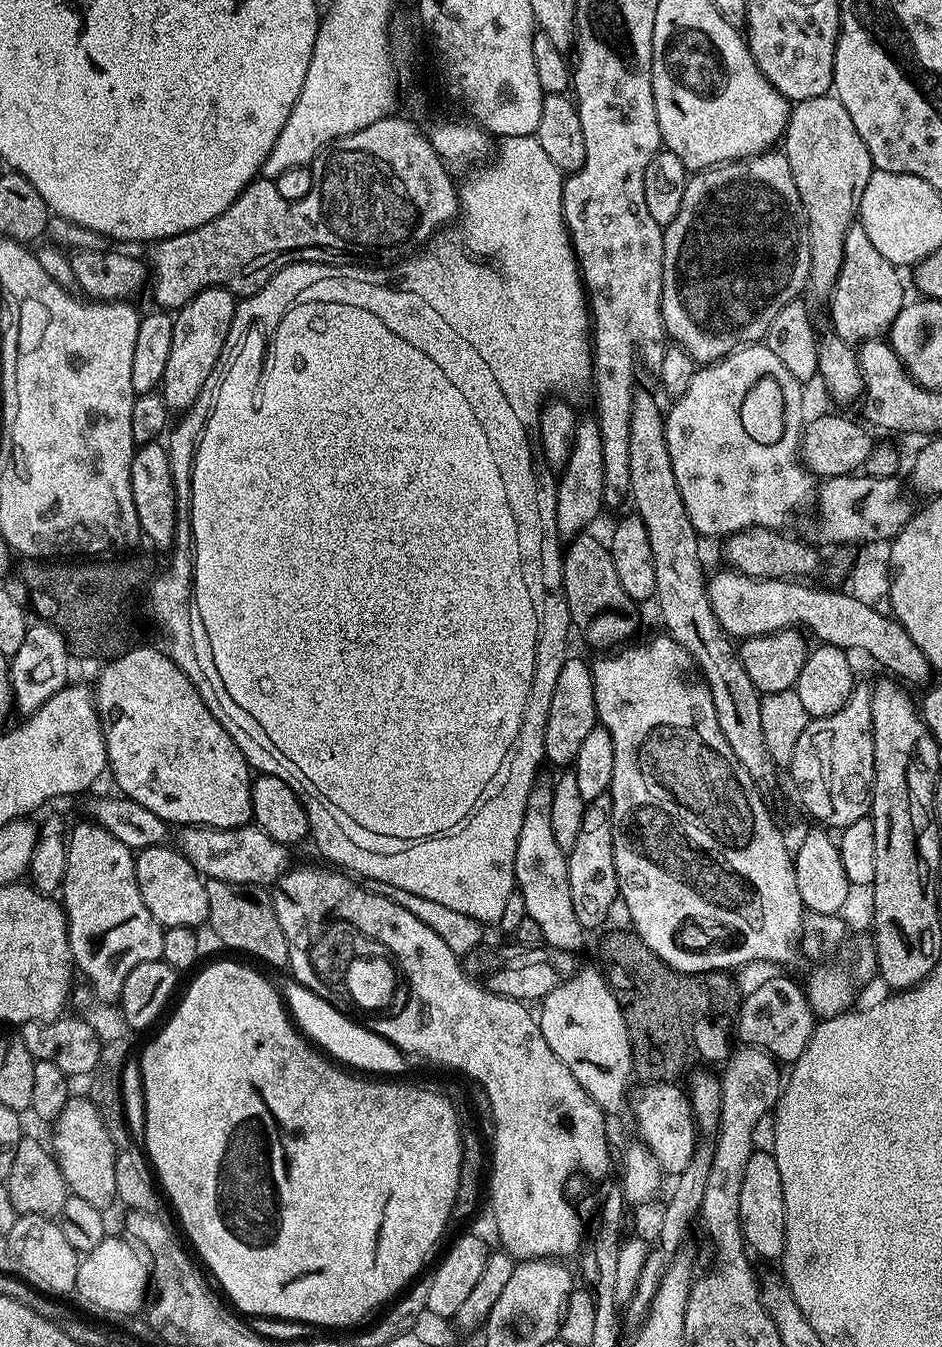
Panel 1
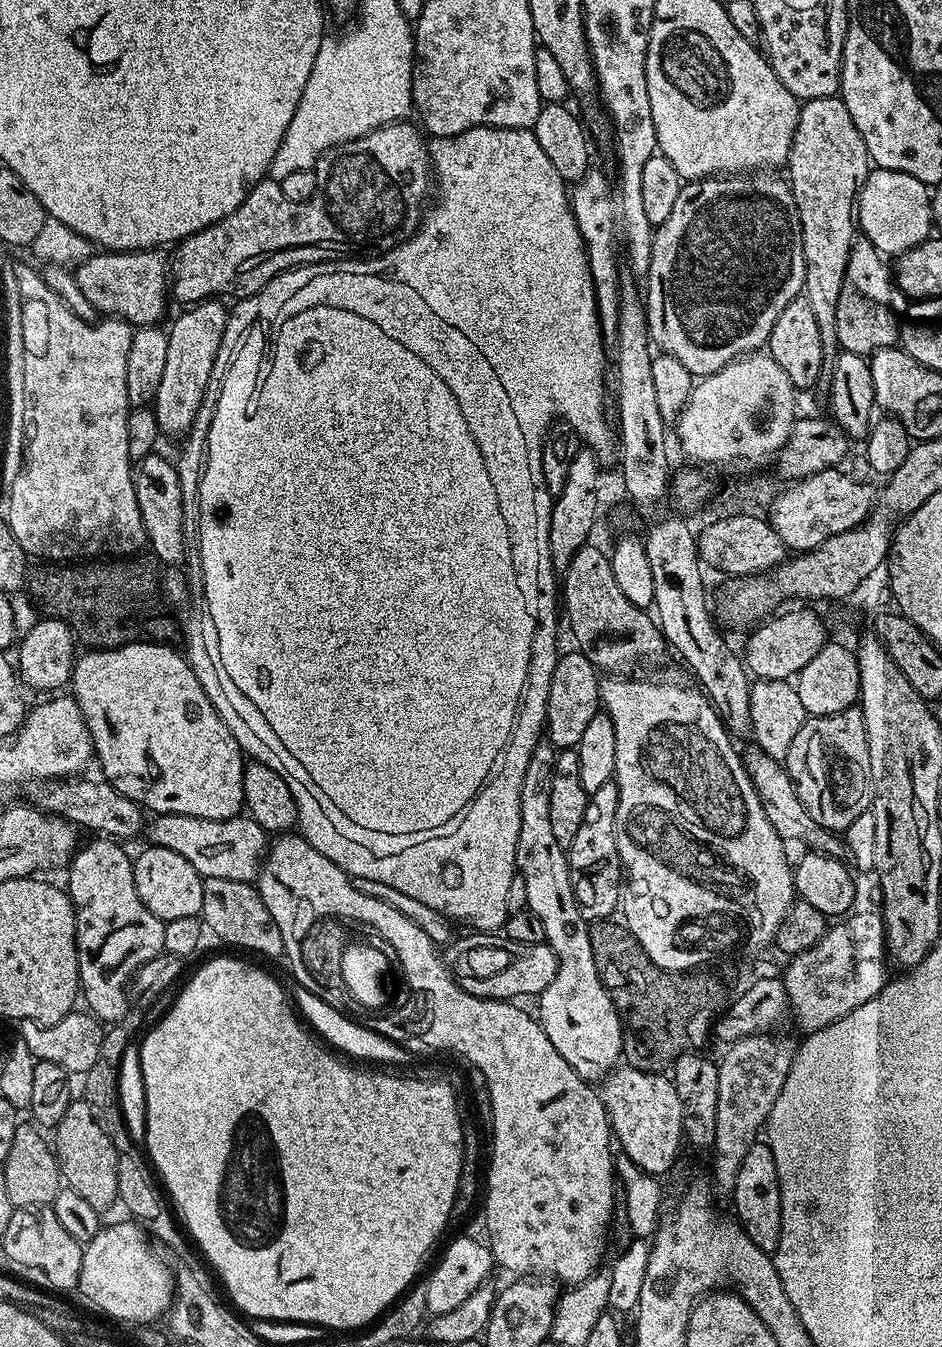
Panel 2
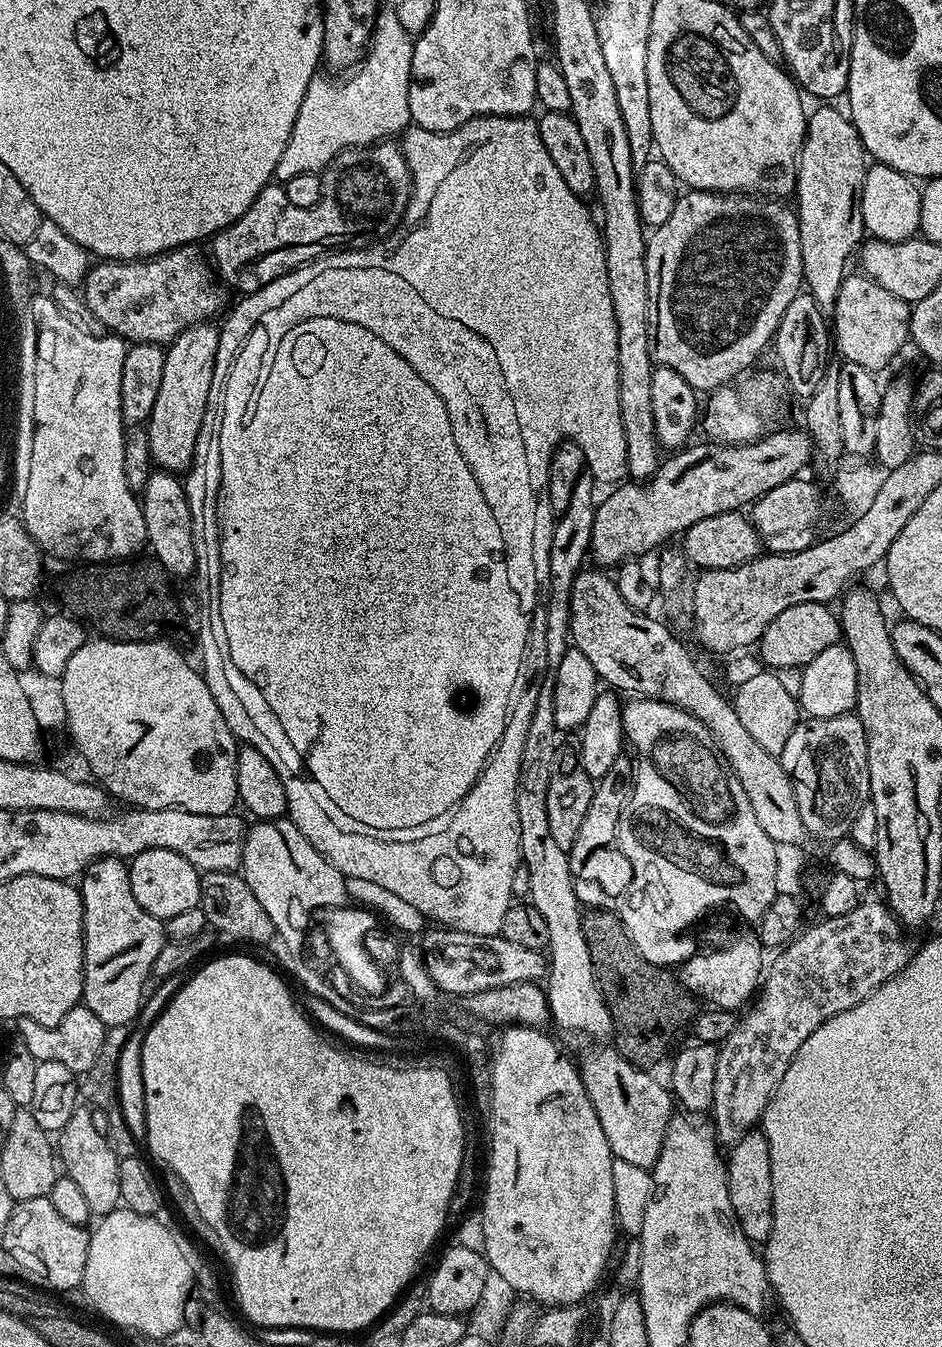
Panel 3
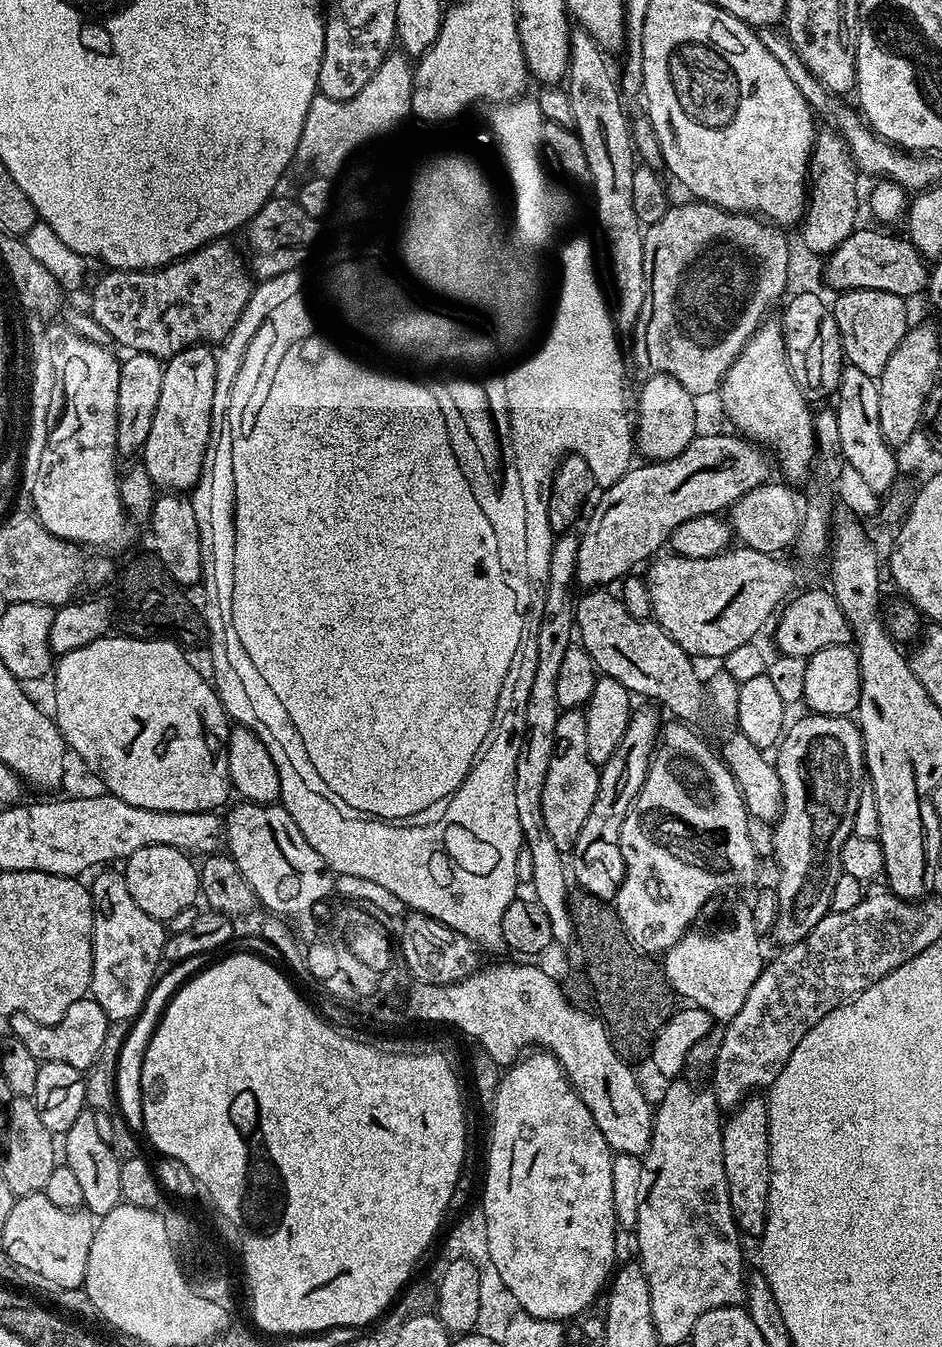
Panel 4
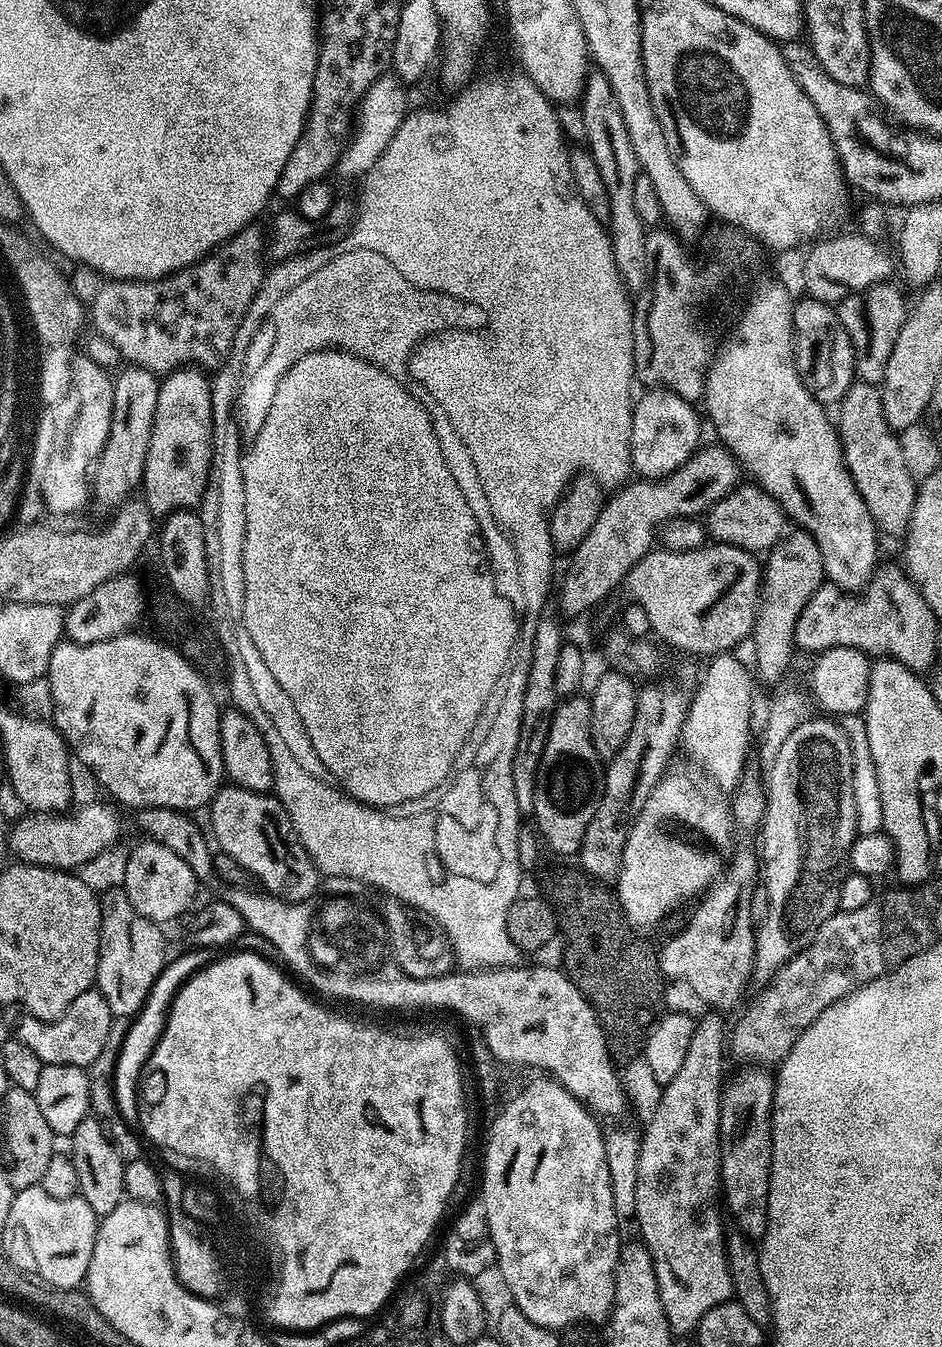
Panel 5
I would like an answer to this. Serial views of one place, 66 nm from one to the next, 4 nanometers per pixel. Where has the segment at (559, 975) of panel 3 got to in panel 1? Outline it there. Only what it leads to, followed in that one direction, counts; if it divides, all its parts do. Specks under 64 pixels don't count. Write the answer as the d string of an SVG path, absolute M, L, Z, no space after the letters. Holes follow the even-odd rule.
M536 782L528 794L522 818L522 830L518 830L518 846L516 847L516 883L523 901L527 916L538 922L538 930L542 930L542 941L549 948L561 948L575 953L576 948L584 944L586 929L578 922L574 914L574 898L570 898L570 882L568 881L568 858L558 846L554 838L554 829L550 827L550 802L552 801L552 784ZM581 967L566 982L546 994L539 1005L538 1023L546 1046L558 1054L562 1066L578 1078L578 1086L594 1098L604 1113L625 1111L630 1096L628 1079L633 1079L632 1047L626 1022L603 971Z

